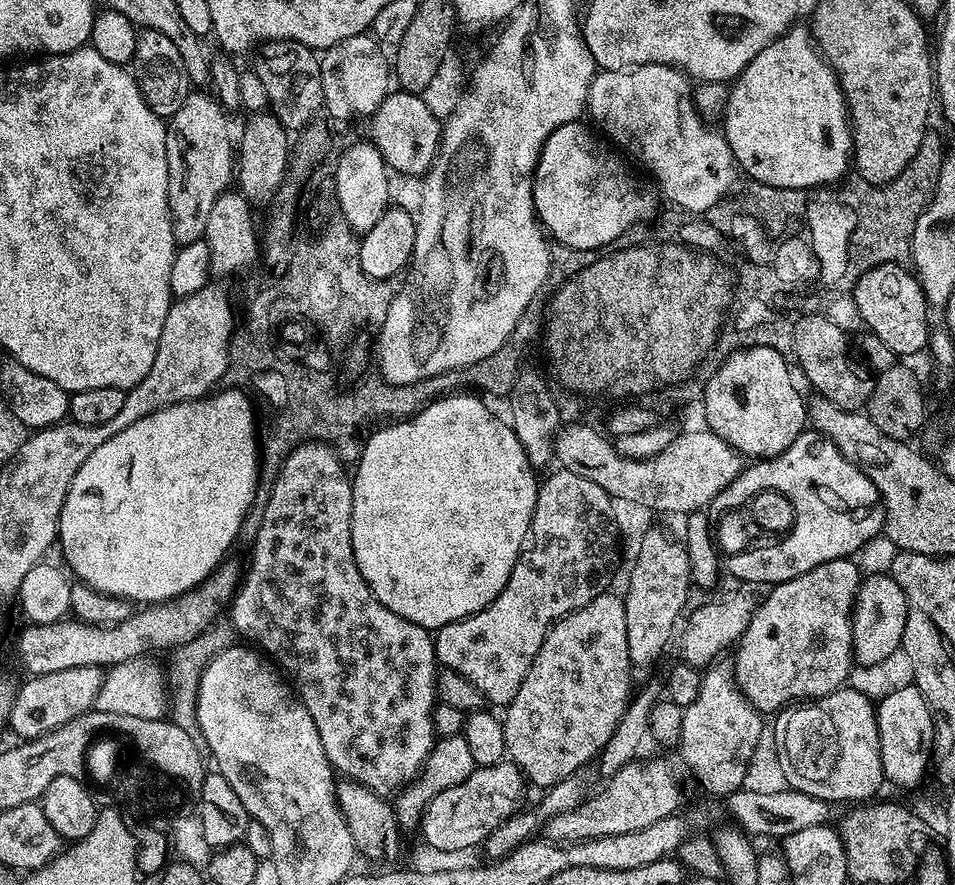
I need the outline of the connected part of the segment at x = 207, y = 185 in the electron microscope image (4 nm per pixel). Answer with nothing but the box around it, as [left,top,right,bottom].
[166,91,234,245]

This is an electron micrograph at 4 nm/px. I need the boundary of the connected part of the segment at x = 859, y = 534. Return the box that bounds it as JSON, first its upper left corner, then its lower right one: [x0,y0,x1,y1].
[715,430,884,586]

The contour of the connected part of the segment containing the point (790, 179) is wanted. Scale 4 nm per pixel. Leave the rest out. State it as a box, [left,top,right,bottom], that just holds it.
[722,26,854,189]

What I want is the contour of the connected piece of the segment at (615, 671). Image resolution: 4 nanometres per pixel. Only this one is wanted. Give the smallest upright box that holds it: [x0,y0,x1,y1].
[502,590,634,790]

